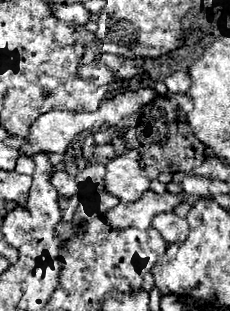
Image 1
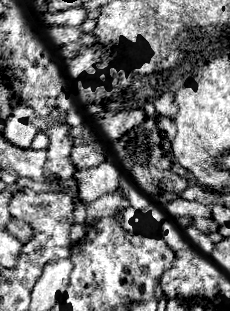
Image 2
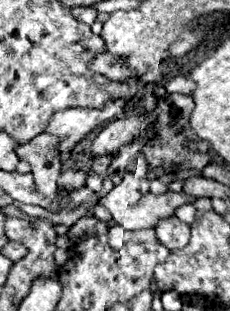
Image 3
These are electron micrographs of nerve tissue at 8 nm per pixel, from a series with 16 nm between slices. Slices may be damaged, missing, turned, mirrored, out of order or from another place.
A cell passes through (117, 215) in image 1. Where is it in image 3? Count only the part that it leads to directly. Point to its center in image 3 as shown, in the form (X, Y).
(143, 216)

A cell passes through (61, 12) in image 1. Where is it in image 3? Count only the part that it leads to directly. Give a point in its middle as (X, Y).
(87, 14)

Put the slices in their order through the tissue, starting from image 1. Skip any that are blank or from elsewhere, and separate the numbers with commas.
1, 2, 3

